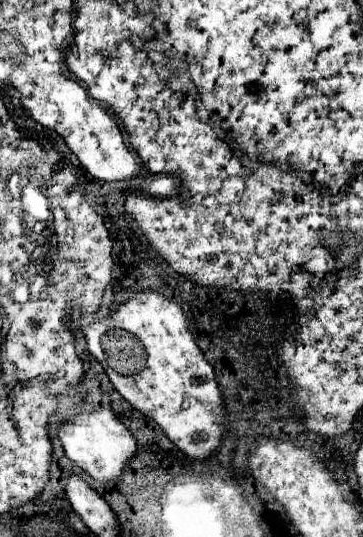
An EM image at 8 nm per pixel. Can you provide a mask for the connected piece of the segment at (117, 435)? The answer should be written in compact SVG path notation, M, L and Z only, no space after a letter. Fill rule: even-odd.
M98 409L96 413L84 413L76 415L72 421L64 423L58 429L58 437L62 441L62 447L82 471L86 471L94 481L98 483L114 483L122 477L124 469L136 455L136 439L132 433L114 417L108 409Z

